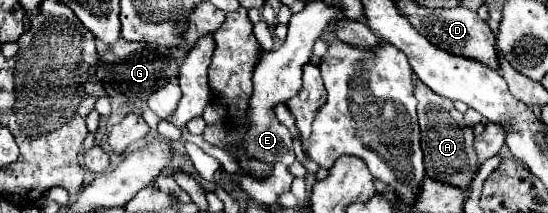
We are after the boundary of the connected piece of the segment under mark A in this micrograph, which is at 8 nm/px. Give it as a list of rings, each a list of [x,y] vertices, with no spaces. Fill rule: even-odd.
[[[416,81],[414,97],[418,99],[418,121],[422,131],[422,149],[426,157],[426,173],[432,179],[452,183],[456,187],[470,187],[472,177],[478,169],[476,153],[474,153],[474,135],[472,127],[462,125],[462,113],[458,113],[450,99],[436,95],[428,85]]]

